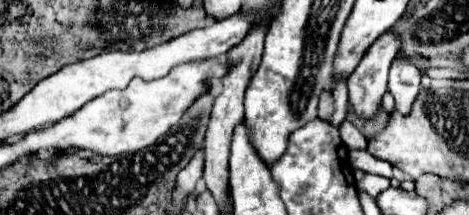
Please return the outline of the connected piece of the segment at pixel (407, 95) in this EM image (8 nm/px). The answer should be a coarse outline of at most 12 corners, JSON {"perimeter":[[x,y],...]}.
{"perimeter":[[398,57],[388,91],[406,115],[420,93],[420,69]]}

